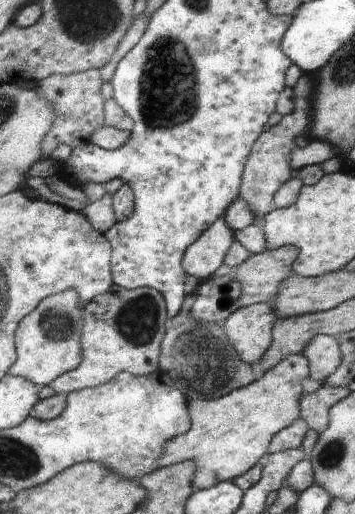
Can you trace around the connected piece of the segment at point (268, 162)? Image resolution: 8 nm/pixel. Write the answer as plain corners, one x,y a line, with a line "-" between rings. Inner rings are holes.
302,76
294,87
297,92
297,102
293,112
283,117
277,126
265,130
260,139
252,147
252,155
248,166
245,166
244,182
241,182
241,198
247,202
247,206
255,214
255,224
261,224
263,216
276,209
275,197
285,182
293,178
294,172
289,168
289,156
296,144
293,140
297,136
307,136
308,124
312,108
311,84
306,76

